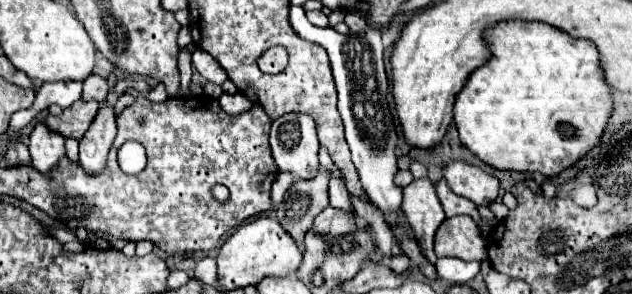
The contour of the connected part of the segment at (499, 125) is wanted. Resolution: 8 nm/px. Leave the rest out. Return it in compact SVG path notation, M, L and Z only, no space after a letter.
M498 23L498 27L490 29L486 33L486 41L492 51L492 61L486 65L478 67L466 81L464 89L458 93L458 103L454 103L454 115L456 115L456 127L460 133L460 141L484 163L496 167L496 169L512 169L512 171L528 171L528 173L542 173L544 177L554 177L560 175L564 169L572 167L576 161L588 155L590 149L594 149L600 143L600 137L612 117L614 111L614 101L612 101L612 89L604 77L604 67L600 61L600 53L596 45L590 39L574 39L568 33L550 27L546 23Z

